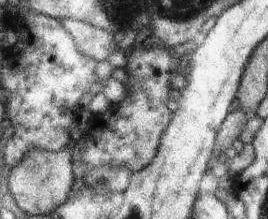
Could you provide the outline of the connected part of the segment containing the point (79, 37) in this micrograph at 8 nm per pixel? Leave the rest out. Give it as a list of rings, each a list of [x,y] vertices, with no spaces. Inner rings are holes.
[[[64,18],[60,20],[60,23],[72,35],[72,39],[76,41],[80,53],[88,55],[94,61],[104,61],[109,55],[118,50],[113,33],[96,29],[92,25],[72,18]]]

